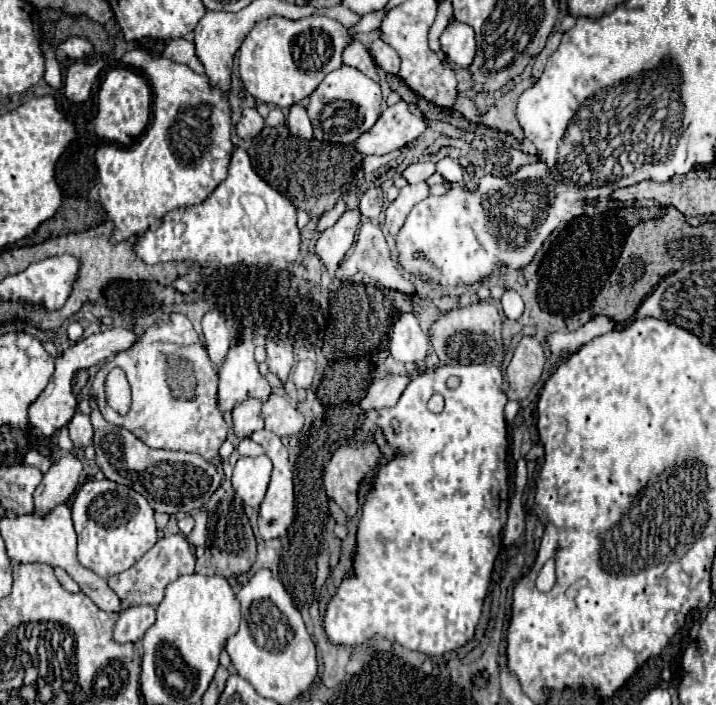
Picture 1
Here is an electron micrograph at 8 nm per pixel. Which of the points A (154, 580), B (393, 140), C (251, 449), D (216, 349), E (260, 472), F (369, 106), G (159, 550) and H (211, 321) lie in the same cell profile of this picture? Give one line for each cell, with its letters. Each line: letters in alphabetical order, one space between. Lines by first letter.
A G
B
C
D H
E
F

